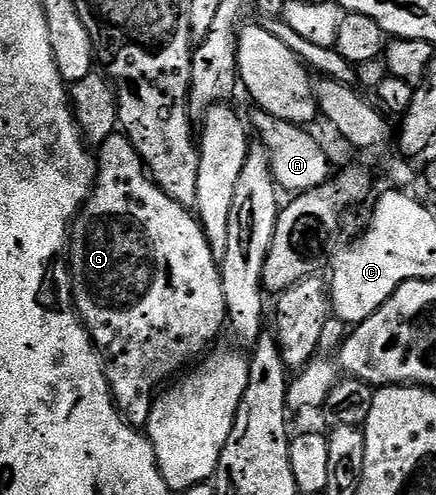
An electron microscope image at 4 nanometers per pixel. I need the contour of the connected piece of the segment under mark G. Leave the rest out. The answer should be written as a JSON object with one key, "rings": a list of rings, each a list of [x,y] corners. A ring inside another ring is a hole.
{"rings":[[[114,134],[108,136],[99,145],[98,152],[101,153],[96,153],[95,156],[97,183],[93,185],[93,191],[89,193],[89,197],[81,205],[81,211],[77,213],[71,225],[71,235],[67,245],[67,267],[73,285],[73,306],[81,318],[81,323],[85,325],[85,329],[92,336],[93,345],[100,352],[102,360],[105,361],[105,377],[113,395],[113,403],[117,405],[119,414],[128,424],[132,424],[134,428],[141,430],[148,425],[149,415],[153,409],[153,401],[158,395],[159,389],[166,383],[164,380],[168,376],[174,375],[173,377],[176,377],[182,369],[192,365],[210,347],[208,344],[220,334],[221,328],[223,332],[226,327],[227,317],[225,314],[225,299],[223,298],[223,282],[221,281],[219,262],[213,256],[211,246],[205,237],[205,231],[201,229],[201,223],[197,221],[196,215],[179,202],[175,202],[175,198],[168,196],[153,181],[148,168],[143,162],[143,158],[135,150],[133,143],[123,134]]]}

